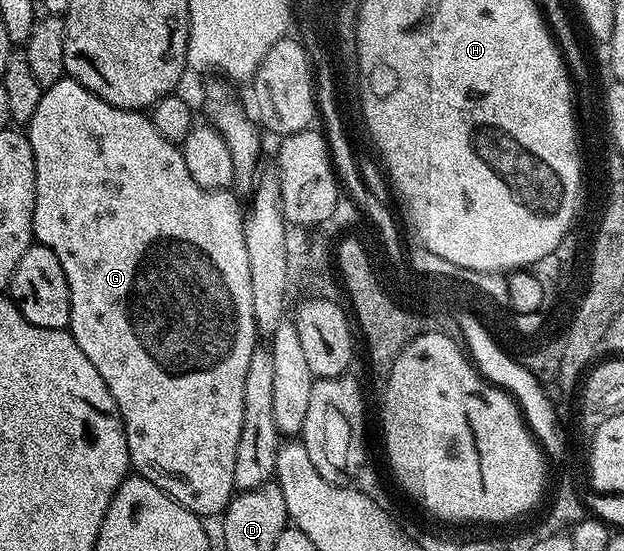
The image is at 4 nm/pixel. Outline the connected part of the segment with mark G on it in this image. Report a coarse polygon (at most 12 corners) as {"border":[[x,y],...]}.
{"border":[[74,78],[28,123],[34,237],[131,467],[236,493],[244,206]]}

